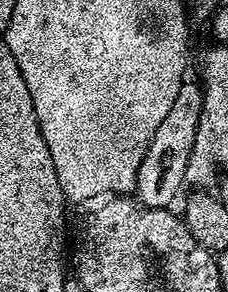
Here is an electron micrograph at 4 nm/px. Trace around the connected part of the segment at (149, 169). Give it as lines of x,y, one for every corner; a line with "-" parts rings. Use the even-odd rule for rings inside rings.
185,81
169,109
168,116
157,125
149,145
146,147
145,157
138,166
137,177
133,188
136,202
147,208
170,208
178,195
181,185
186,182
189,157
192,153
193,141
196,140
196,127
200,121
203,108
202,86
198,83

